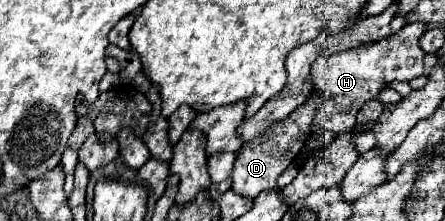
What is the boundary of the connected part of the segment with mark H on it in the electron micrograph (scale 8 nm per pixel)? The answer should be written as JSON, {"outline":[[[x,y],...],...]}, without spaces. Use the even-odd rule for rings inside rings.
{"outline":[[[408,23],[396,35],[390,35],[378,43],[364,45],[358,49],[334,53],[334,55],[320,55],[310,69],[310,85],[312,89],[322,91],[322,105],[316,113],[312,123],[312,133],[328,129],[336,135],[348,133],[356,125],[356,113],[362,105],[380,95],[380,91],[390,85],[392,81],[412,81],[414,77],[422,75],[424,69],[424,51],[418,47],[418,37],[426,31],[422,23]]]}

